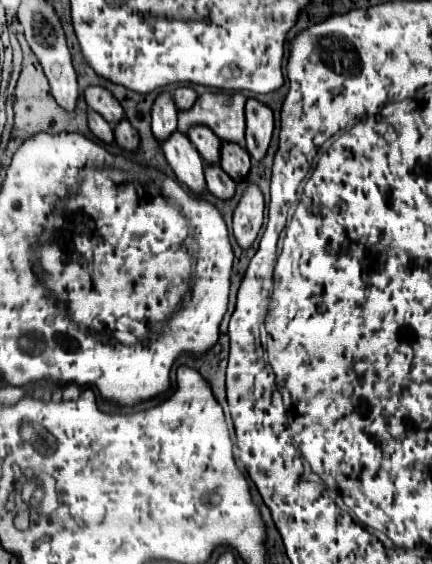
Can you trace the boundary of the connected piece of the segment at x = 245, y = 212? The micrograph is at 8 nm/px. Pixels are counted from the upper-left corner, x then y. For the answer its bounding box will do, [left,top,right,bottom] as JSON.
[234,185,264,247]

